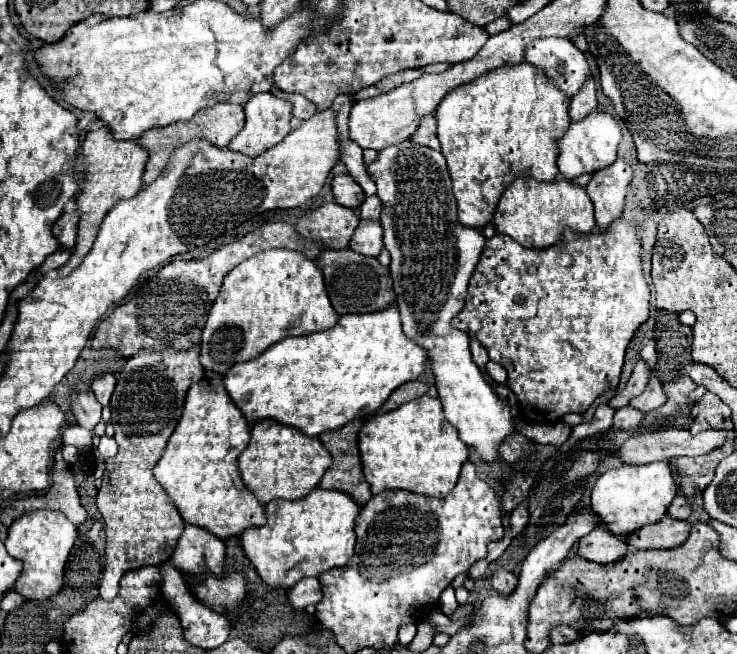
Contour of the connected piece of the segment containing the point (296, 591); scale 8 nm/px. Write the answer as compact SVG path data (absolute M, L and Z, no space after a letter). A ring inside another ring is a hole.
M304 577L300 579L290 591L288 591L288 599L296 609L304 609L312 603L318 603L322 599L322 587L318 577Z

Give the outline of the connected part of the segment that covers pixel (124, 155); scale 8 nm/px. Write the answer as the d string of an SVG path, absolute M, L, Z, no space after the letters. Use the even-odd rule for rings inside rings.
M100 127L96 131L88 131L84 143L82 143L82 153L86 157L86 181L82 185L82 191L78 195L78 213L80 213L80 223L78 223L78 239L76 247L72 251L70 261L58 269L58 275L68 275L72 269L76 269L86 253L92 249L92 243L98 235L100 223L104 215L110 211L112 205L116 205L120 199L130 199L142 189L142 175L144 167L148 161L148 151L136 141L118 141L112 137L112 131L108 127Z

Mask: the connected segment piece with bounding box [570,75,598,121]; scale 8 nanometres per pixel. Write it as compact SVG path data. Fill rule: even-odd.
M588 75L586 83L582 85L582 89L572 97L570 101L570 119L582 119L582 115L588 115L588 111L592 111L592 107L596 107L596 95L594 95L594 77Z

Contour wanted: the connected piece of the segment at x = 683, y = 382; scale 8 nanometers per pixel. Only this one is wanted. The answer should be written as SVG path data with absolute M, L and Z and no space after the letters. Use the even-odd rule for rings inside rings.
M678 377L672 379L668 383L664 383L664 393L668 397L668 401L654 409L652 413L648 413L642 421L644 427L652 427L658 425L658 417L668 419L664 425L666 427L690 427L692 417L692 401L690 401L690 393L696 389L696 383L690 377Z

